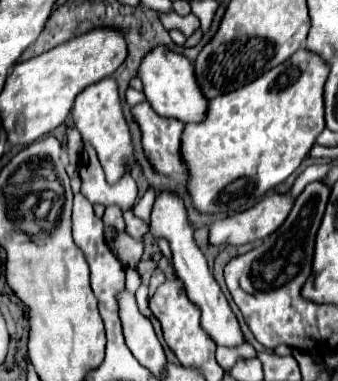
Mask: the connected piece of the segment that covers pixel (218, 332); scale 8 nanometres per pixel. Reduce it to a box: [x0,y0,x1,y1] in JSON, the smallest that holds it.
[152,191,244,347]

